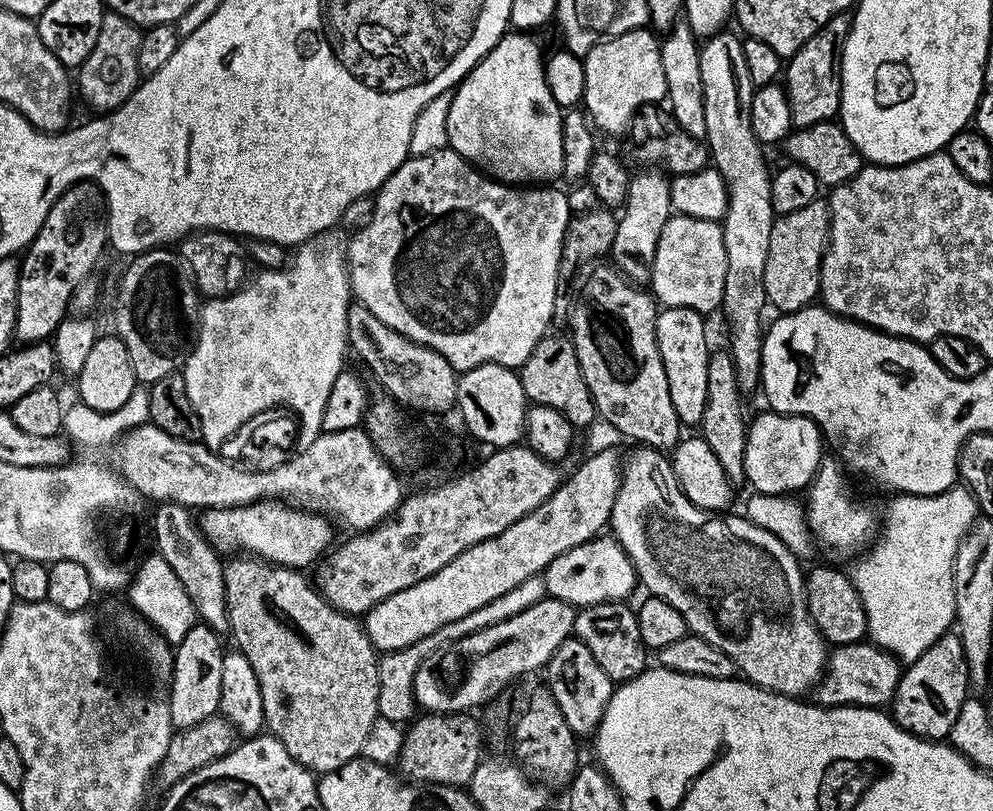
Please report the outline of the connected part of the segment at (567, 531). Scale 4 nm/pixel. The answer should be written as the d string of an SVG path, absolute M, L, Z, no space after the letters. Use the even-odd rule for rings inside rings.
M614 449L594 453L538 510L526 514L526 518L514 522L502 534L462 550L458 558L446 562L430 578L422 578L422 582L414 582L414 586L406 586L406 590L398 590L398 594L390 594L390 598L375 604L362 620L373 648L380 654L402 650L442 630L442 626L466 618L466 614L494 602L494 598L510 594L514 586L522 586L532 576L540 576L558 554L597 539L612 519L621 471L622 456Z

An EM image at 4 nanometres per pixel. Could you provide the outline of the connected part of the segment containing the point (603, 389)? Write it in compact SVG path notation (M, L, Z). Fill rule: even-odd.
M593 267L591 271L587 273L589 276L585 278L584 285L580 288L580 297L574 300L574 303L571 305L570 321L572 320L572 332L570 331L570 339L574 350L578 354L578 366L582 366L582 378L586 378L586 386L594 398L597 417L599 417L601 421L605 420L610 427L617 428L622 435L629 436L630 439L636 440L632 442L635 442L637 445L651 446L655 448L657 452L663 452L665 454L671 453L682 439L682 433L680 433L680 431L682 431L682 425L678 414L674 410L674 402L670 402L670 382L666 382L666 366L662 366L662 354L658 350L658 342L656 341L657 301L653 299L643 287L637 286L629 279L625 279L615 267L595 268L596 267Z

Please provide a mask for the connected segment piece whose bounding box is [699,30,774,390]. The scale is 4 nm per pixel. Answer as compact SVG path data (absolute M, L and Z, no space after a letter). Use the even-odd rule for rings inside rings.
M731 30L709 36L699 45L700 73L702 74L702 100L706 106L706 134L703 139L708 145L711 167L720 172L728 192L728 208L722 219L724 245L726 246L726 286L722 312L732 323L732 361L738 374L741 389L760 384L760 359L764 345L765 325L760 325L760 315L766 309L764 298L764 275L766 274L766 250L770 250L770 230L774 213L770 206L770 168L764 165L764 152L760 140L754 134L750 122L750 106L754 89L750 82L750 70L746 70L744 40Z

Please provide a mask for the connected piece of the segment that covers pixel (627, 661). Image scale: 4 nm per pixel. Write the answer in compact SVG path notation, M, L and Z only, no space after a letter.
M597 600L585 603L577 611L572 627L575 639L586 642L590 654L594 654L594 659L598 661L598 666L602 666L606 678L614 682L638 678L638 674L642 674L650 664L650 650L642 642L636 608L630 605L631 603L623 600Z

